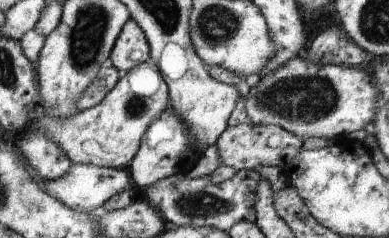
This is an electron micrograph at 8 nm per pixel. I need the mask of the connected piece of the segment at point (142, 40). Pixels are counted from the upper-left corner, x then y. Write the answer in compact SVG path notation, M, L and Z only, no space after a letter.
M131 18L113 48L109 62L124 74L149 59L150 45L146 33L139 23Z

